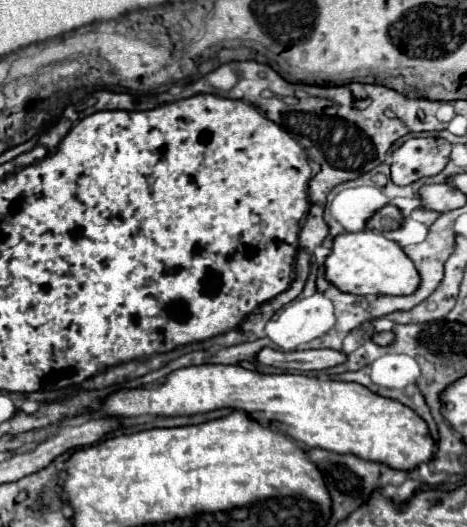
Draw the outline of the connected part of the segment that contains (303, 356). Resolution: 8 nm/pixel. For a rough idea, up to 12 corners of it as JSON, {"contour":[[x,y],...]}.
{"contour":[[340,350],[258,352],[258,362],[280,370],[326,370],[346,362]]}

